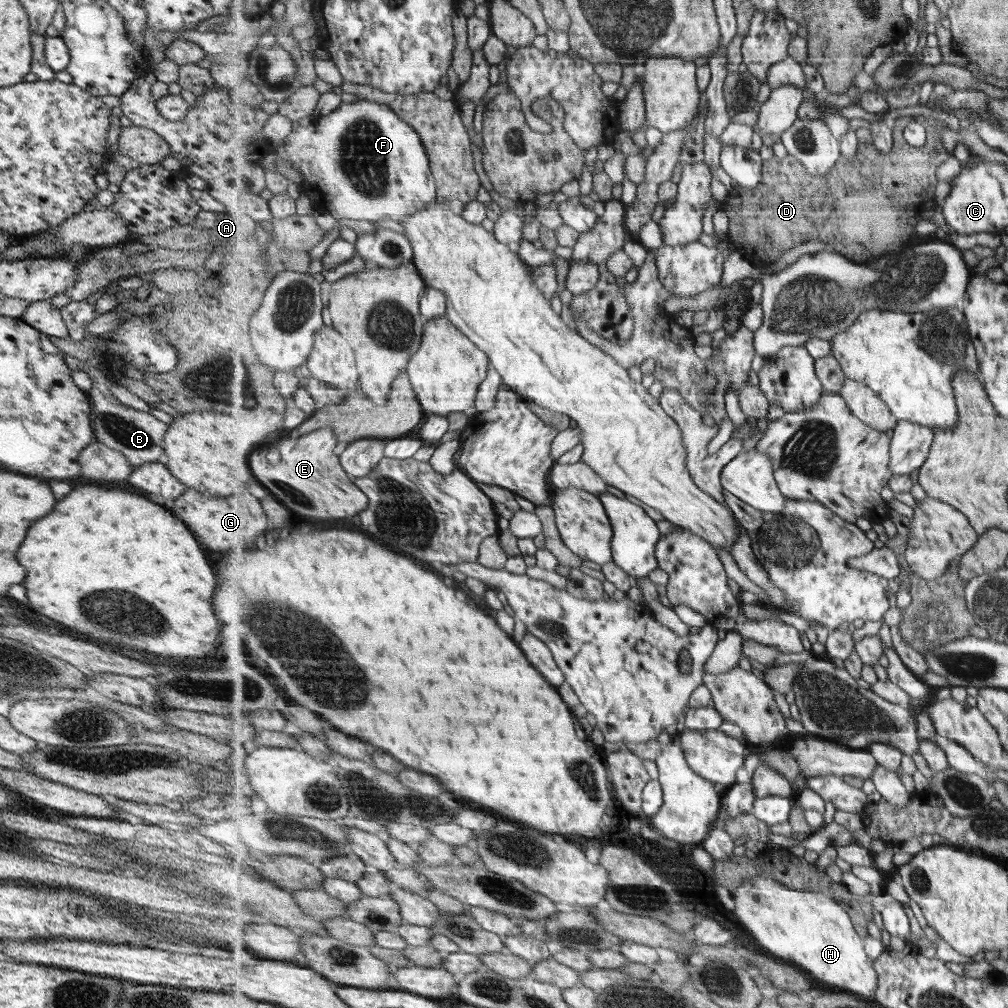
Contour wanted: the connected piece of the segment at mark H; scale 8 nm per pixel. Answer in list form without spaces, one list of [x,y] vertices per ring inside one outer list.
[[[757,876],[735,890],[735,912],[757,942],[771,954],[791,960],[815,980],[875,1000],[878,972],[865,952],[855,922],[828,893],[801,892],[773,878]]]

